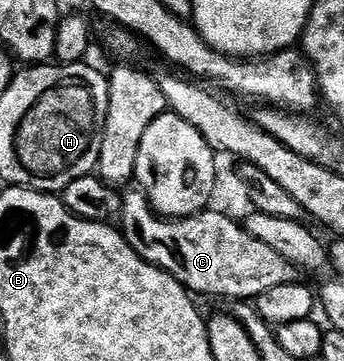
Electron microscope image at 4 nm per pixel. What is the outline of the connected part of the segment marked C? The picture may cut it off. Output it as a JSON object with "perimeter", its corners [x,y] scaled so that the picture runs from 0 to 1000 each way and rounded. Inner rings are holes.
{"perimeter":[[[387,526],[355,551],[349,612],[343,609],[349,645],[366,662],[366,673],[378,679],[381,693],[407,715],[442,737],[483,751],[500,770],[529,784],[555,814],[733,834],[767,806],[863,776],[863,737],[849,734],[820,706],[808,706],[802,695],[788,693],[773,673],[738,662],[689,609],[610,582],[584,582],[552,601],[474,607],[451,590],[451,582],[427,557],[427,537],[416,526]]]}

